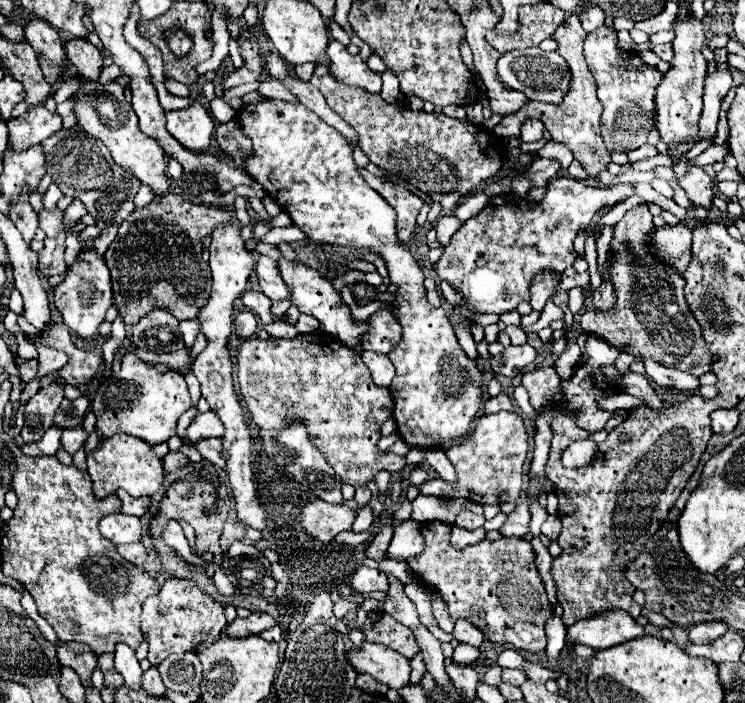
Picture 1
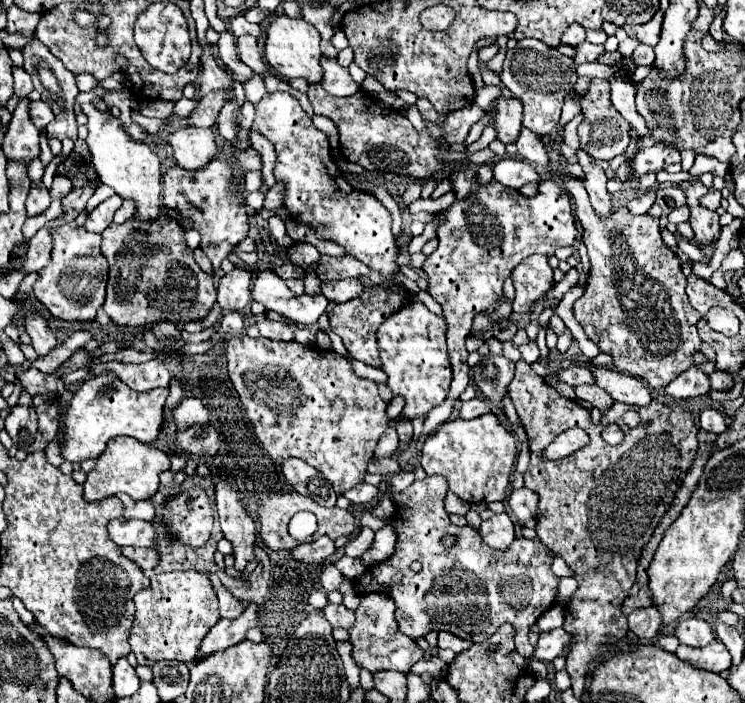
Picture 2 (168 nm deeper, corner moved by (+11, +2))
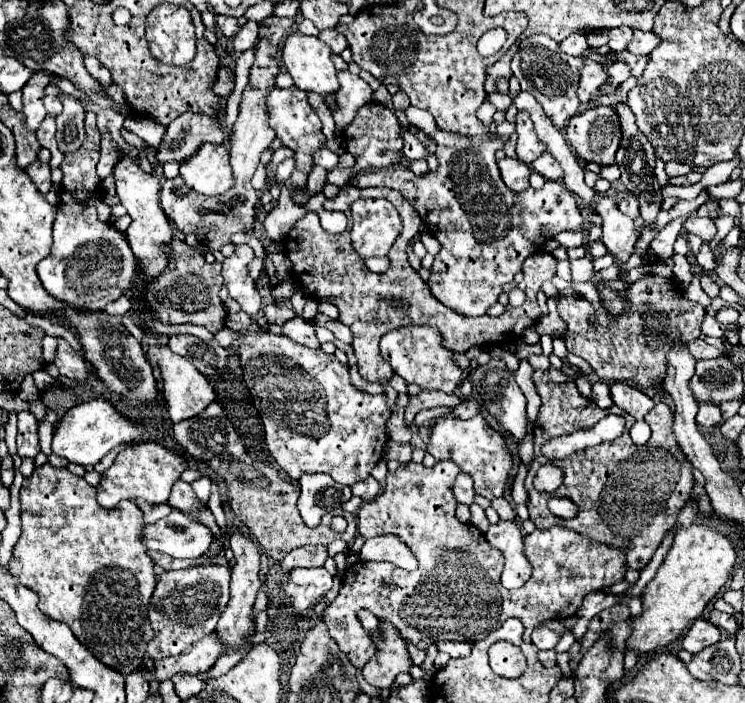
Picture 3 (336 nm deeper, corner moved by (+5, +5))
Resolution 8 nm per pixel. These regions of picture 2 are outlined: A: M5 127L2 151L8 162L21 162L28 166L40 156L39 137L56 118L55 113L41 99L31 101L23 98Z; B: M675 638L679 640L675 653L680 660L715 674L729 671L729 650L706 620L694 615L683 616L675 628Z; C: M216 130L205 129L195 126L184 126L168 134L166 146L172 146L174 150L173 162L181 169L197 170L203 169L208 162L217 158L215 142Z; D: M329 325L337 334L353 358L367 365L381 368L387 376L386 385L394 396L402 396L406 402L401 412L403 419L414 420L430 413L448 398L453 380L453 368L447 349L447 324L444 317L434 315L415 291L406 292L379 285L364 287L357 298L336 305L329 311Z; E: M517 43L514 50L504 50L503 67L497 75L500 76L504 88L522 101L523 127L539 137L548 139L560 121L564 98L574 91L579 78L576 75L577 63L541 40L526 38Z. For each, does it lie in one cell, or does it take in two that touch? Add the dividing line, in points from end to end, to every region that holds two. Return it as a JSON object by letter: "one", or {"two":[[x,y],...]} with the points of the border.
{"A":{"two":[[30,100],[28,102],[27,114],[30,120],[42,130]]},"B":{"two":[[716,637],[705,645],[698,647],[679,643]]},"C":"one","D":{"two":[[408,292],[403,303],[376,330],[375,336],[381,367]]},"E":"one"}

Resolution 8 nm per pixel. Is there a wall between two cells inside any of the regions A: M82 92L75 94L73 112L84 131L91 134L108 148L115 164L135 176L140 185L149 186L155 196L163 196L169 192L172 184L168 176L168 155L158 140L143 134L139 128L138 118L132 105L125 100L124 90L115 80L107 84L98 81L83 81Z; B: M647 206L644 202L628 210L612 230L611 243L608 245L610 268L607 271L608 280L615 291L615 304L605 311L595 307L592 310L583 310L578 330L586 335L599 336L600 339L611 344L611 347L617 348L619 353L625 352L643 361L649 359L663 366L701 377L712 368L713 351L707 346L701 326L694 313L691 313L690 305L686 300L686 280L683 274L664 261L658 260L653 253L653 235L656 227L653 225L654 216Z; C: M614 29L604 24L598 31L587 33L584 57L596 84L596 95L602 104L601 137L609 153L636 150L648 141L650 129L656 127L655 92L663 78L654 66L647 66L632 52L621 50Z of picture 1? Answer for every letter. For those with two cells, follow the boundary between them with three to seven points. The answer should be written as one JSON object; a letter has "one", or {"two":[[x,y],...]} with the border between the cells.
{"A":"one","B":"one","C":"one"}

